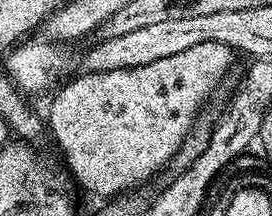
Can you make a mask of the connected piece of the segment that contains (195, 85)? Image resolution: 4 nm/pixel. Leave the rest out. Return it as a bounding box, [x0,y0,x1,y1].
[45,42,233,198]

